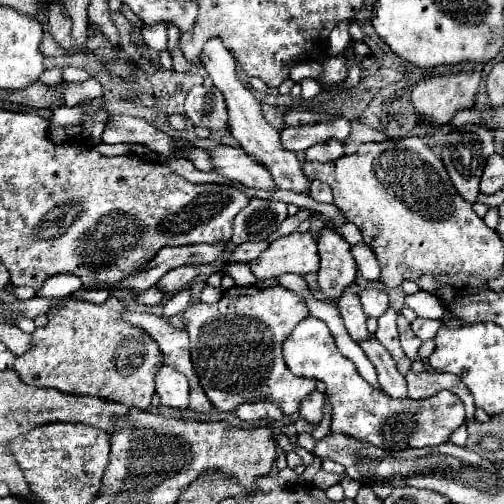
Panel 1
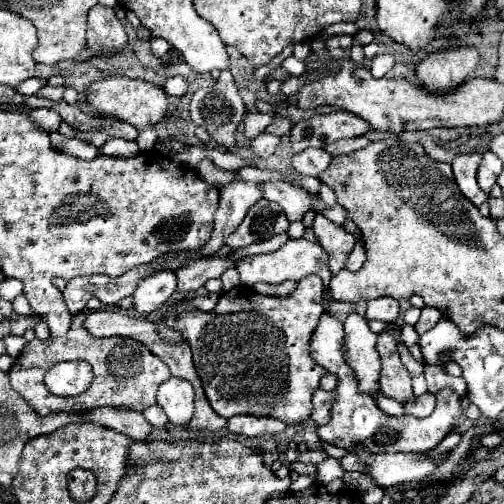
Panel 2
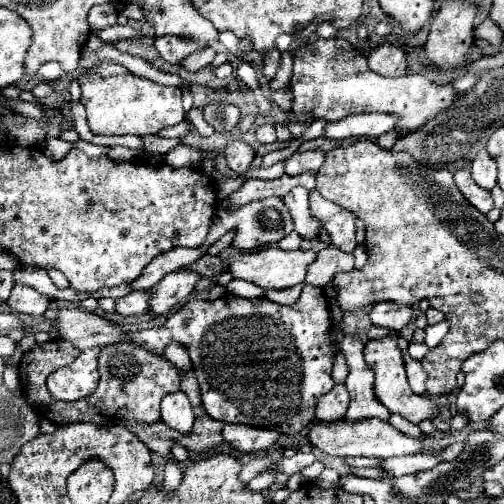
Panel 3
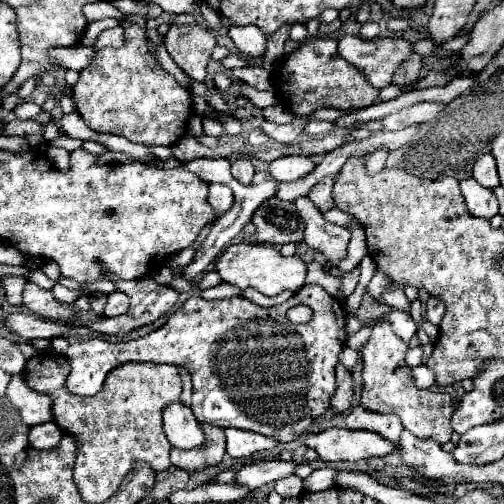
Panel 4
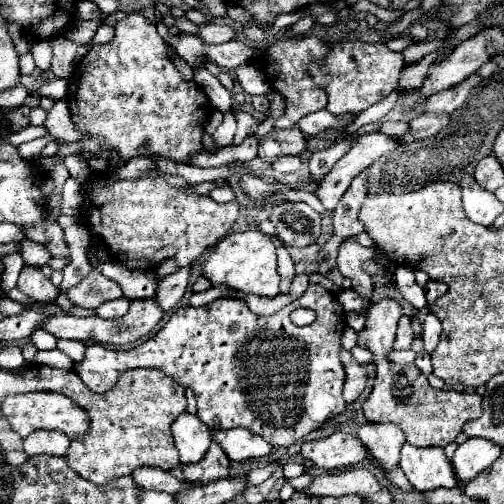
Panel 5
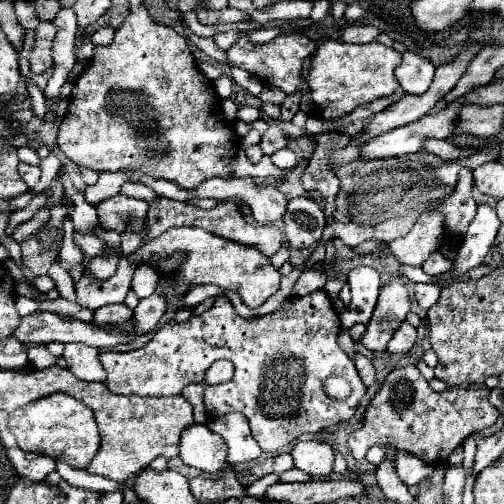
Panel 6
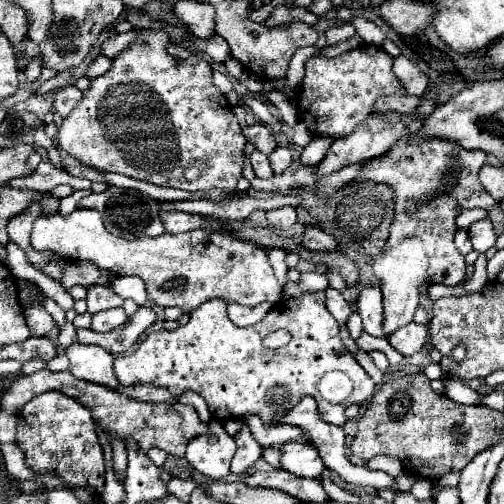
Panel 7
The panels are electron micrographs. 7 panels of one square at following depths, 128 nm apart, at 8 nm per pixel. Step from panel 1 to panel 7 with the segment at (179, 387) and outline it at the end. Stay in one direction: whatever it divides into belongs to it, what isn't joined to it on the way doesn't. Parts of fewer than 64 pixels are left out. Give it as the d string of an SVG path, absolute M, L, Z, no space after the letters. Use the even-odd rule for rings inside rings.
M218 420L208 424L208 430L188 442L184 458L208 478L222 480L230 474L230 460L234 456L236 444L232 436L224 432Z

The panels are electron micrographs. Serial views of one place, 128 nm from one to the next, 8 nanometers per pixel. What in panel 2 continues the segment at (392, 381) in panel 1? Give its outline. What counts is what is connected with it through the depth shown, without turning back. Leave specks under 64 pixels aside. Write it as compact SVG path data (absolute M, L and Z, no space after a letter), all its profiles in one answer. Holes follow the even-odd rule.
M426 392L426 398L414 398L414 402L404 404L404 408L408 408L408 414L418 416L418 418L424 418L424 416L432 414L432 410L434 410L434 402L436 402L434 394Z

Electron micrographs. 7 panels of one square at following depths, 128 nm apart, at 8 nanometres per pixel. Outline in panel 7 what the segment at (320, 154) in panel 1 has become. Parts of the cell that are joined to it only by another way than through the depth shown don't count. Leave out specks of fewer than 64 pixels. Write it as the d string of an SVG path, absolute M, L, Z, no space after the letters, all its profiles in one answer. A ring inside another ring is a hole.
M276 148L270 156L270 164L272 164L272 170L276 172L276 174L280 174L280 172L284 172L290 164L292 164L292 152L290 152L290 148Z

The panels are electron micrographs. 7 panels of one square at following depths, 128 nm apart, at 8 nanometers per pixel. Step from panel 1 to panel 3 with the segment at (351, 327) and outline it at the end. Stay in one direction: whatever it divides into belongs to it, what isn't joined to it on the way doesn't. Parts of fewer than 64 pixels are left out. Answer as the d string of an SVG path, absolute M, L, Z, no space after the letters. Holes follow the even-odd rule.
M350 336L350 342L342 342L340 352L348 364L346 388L350 392L350 408L346 412L346 420L362 420L362 418L380 418L388 420L388 408L376 400L372 392L372 368L368 368L364 360L364 340L360 336Z

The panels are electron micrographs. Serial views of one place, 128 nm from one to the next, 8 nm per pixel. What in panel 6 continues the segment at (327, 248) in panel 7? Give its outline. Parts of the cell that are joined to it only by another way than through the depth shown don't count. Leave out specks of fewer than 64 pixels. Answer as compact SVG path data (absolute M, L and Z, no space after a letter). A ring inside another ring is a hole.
M298 196L288 200L286 214L282 216L282 230L290 248L302 250L314 246L326 226L324 212L316 200Z

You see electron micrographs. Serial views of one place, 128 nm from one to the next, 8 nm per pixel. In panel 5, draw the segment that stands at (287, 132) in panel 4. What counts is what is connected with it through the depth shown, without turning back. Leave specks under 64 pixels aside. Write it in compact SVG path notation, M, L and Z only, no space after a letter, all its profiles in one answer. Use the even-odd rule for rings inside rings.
M320 110L320 112L314 112L310 114L308 118L300 118L298 120L298 130L304 134L304 136L316 136L320 132L324 132L326 128L340 128L348 122L352 122L354 116L350 114L344 114L344 116L334 116L330 114L328 110Z

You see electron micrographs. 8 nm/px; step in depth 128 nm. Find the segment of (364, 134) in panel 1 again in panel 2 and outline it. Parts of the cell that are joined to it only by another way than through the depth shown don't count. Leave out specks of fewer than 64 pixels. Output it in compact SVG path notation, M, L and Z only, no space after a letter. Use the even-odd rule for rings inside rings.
M358 136L358 138L348 138L348 140L338 140L338 142L332 142L326 146L326 150L330 154L350 154L354 152L356 148L362 148L362 146L368 146L372 140L368 136Z

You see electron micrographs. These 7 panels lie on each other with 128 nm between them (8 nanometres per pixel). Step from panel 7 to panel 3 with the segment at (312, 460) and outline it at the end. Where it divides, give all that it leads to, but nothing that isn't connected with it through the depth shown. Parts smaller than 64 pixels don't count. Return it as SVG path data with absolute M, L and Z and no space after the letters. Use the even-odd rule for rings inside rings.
M336 420L332 424L320 424L312 426L308 432L310 444L324 450L332 456L374 456L374 458L390 458L390 456L406 456L406 454L420 454L424 446L426 436L404 436L392 428L392 424L384 420L354 420L348 424L348 420Z

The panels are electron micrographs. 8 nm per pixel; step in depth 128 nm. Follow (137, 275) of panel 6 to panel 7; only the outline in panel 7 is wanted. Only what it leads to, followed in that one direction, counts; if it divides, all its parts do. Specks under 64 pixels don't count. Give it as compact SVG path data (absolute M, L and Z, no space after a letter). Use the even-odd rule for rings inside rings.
M116 276L112 282L112 288L118 292L118 296L122 298L130 298L134 300L138 306L146 304L148 300L148 292L146 292L146 284L140 278L132 278L132 276Z

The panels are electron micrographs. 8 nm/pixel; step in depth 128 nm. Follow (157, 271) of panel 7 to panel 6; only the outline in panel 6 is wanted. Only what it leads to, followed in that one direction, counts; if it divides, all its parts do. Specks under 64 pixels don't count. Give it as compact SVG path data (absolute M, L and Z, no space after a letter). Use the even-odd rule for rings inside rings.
M180 226L180 228L172 228L172 230L164 232L164 236L146 242L130 258L130 262L136 266L150 264L150 258L154 254L168 256L174 250L182 250L188 254L186 262L176 272L178 274L178 288L176 288L178 292L188 292L192 286L198 286L198 284L214 284L214 286L220 286L224 290L236 290L248 308L258 308L280 286L278 268L274 268L272 260L268 256L264 256L260 250L246 246L246 244L240 244L240 242L224 240L220 236L212 236L210 232L196 228L196 226ZM74 232L74 242L78 244L78 248L88 254L88 256L98 256L104 252L104 244L94 236L94 232L88 232L86 236Z

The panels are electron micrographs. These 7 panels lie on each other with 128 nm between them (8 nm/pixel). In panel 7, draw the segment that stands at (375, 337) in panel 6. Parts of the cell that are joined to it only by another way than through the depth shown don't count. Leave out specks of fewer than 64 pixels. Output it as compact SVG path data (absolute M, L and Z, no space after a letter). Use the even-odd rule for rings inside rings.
M400 138L386 154L380 158L374 158L364 166L364 176L356 178L362 180L374 180L374 182L386 182L394 188L394 222L390 226L390 238L384 248L384 252L374 260L374 274L382 282L382 294L384 294L384 334L390 336L398 328L412 322L412 316L418 308L418 294L420 294L420 282L426 282L432 278L434 282L442 284L460 284L464 280L466 264L464 258L458 254L454 246L454 232L456 224L454 218L458 214L458 208L476 208L484 206L490 210L496 202L494 198L482 188L478 180L478 170L484 166L484 152L482 150L464 150L452 140L420 140L420 142L408 142L408 138Z

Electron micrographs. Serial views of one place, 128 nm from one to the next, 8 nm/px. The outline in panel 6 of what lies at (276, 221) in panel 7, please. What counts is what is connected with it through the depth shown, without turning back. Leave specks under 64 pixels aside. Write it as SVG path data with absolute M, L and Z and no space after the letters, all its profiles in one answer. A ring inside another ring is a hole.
M212 178L204 181L196 189L186 190L174 184L174 198L170 190L170 198L185 202L191 198L218 198L218 200L228 200L228 198L240 198L246 202L246 206L252 210L252 216L256 222L272 222L280 220L288 196L280 192L274 184L268 186L258 186L252 178Z

